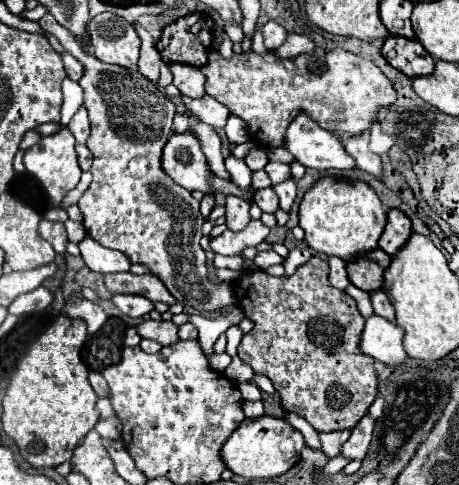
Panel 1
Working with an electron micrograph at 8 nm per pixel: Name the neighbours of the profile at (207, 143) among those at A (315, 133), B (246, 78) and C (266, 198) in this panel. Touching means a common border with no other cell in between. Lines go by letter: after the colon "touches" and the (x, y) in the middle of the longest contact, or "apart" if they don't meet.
A: apart
B: apart
C: apart

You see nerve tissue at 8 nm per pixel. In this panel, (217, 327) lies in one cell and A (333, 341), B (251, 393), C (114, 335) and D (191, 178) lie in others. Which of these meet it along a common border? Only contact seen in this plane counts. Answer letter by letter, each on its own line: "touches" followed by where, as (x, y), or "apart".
A: touches (241, 308)
B: apart
C: apart
D: apart

